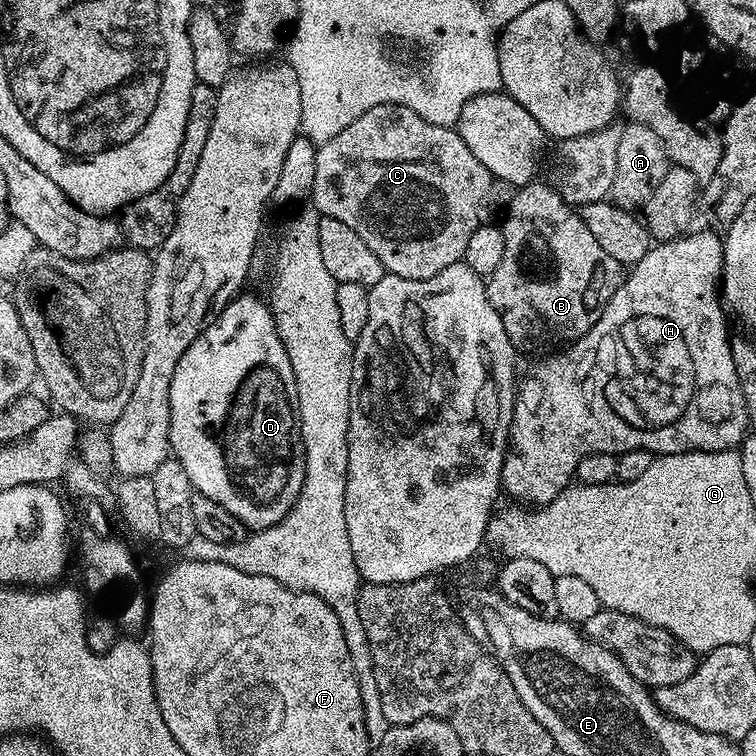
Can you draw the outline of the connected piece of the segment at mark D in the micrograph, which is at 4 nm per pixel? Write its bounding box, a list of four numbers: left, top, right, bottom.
[170,294,304,530]

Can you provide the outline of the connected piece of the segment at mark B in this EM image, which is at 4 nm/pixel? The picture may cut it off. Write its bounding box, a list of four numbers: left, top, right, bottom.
[486,182,625,349]

